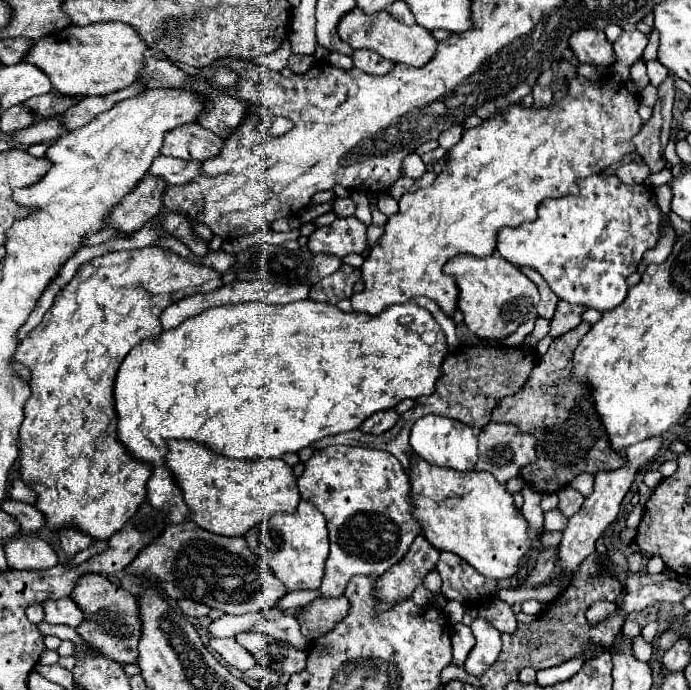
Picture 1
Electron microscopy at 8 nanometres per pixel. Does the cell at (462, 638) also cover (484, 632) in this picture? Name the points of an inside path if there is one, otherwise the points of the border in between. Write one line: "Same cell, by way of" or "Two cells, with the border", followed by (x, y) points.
Two cells, with the border (464, 667), (467, 656), (471, 653), (472, 647), (475, 647), (476, 642), (470, 626)

